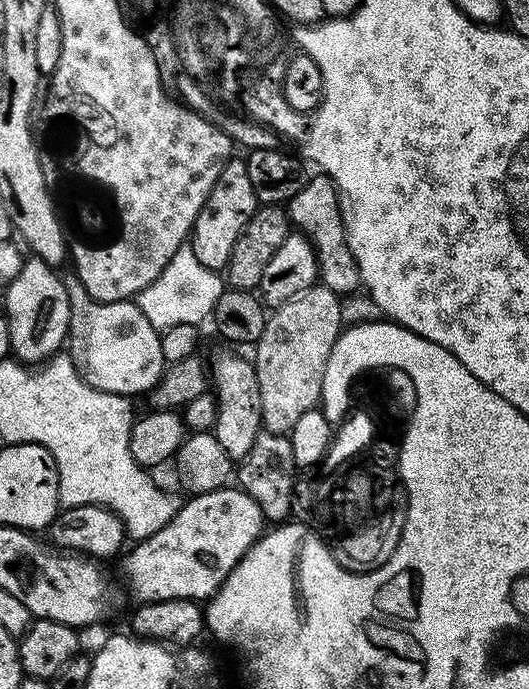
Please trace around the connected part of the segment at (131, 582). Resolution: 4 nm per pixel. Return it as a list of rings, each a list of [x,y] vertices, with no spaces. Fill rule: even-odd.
[[[238,486],[185,499],[170,523],[158,534],[133,543],[132,553],[123,557],[128,588],[145,604],[168,599],[207,602],[265,531],[263,510]]]

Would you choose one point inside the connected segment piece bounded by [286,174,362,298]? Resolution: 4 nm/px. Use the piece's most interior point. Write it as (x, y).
(315, 211)

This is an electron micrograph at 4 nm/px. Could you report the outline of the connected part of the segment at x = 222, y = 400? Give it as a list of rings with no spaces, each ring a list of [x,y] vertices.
[[[231,347],[216,348],[212,352],[212,364],[210,360],[210,384],[214,389],[214,395],[217,404],[217,420],[214,427],[218,442],[226,450],[226,454],[230,454],[230,458],[234,462],[244,459],[246,454],[250,454],[250,446],[254,446],[254,442],[258,438],[258,434],[262,431],[260,415],[262,414],[262,406],[260,405],[260,395],[258,394],[258,378],[256,377],[256,366],[251,359],[248,360],[244,356],[239,356]]]

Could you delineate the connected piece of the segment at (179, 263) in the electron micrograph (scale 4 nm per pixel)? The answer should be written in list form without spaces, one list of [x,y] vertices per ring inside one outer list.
[[[189,243],[178,248],[166,268],[136,297],[136,303],[144,315],[159,332],[170,326],[194,324],[199,325],[201,321],[215,311],[218,298],[226,290],[223,277],[208,267],[202,266],[195,257],[193,248]]]

